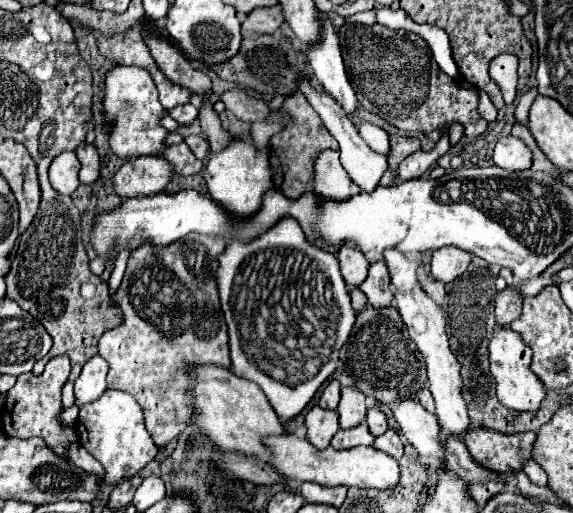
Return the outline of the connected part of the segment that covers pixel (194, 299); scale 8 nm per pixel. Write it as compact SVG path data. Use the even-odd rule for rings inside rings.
M188 234L188 238L180 238L178 242L164 248L144 244L130 256L122 284L112 296L112 300L124 312L124 322L120 328L104 332L98 344L100 356L110 364L108 388L128 392L136 398L136 402L144 410L146 430L150 432L154 444L160 448L186 430L188 418L192 414L192 398L186 392L190 388L188 376L184 372L186 366L216 364L222 368L230 368L228 332L224 314L220 310L218 286L214 280L216 256L224 252L224 246L224 236L204 234Z

